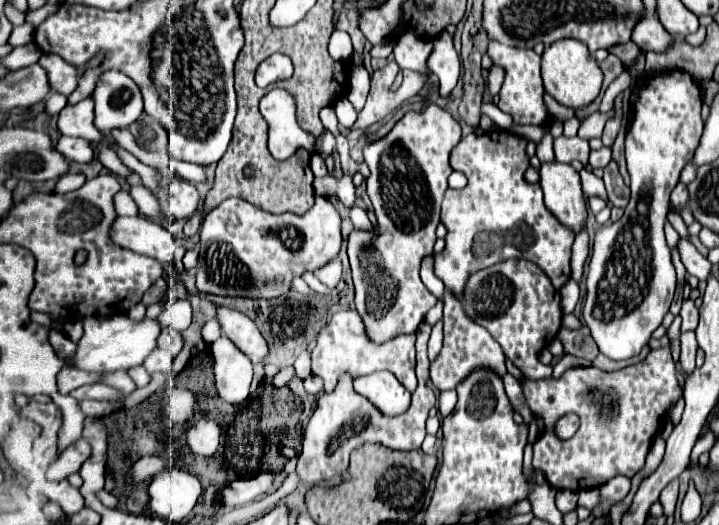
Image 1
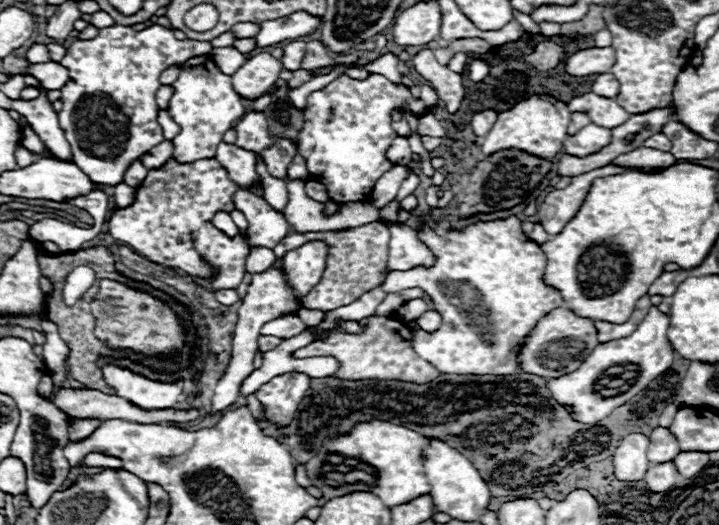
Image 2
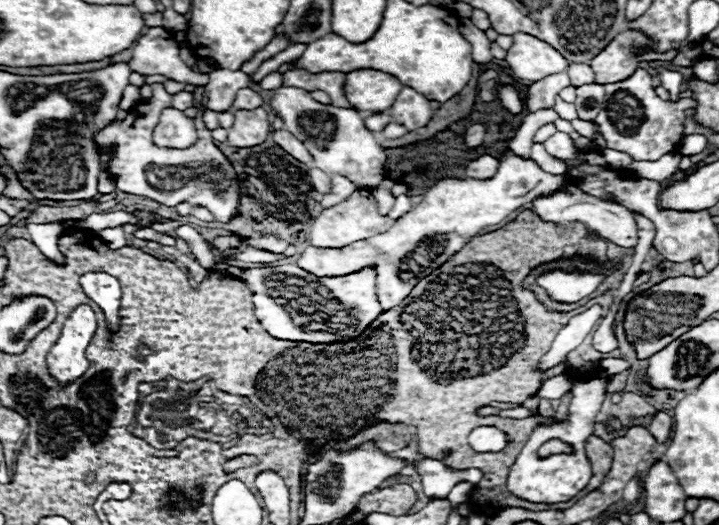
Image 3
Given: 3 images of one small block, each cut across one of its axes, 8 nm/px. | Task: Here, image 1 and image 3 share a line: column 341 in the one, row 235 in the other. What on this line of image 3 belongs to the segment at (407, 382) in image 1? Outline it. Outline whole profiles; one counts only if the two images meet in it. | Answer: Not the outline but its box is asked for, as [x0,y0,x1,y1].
[312,190,394,248]

